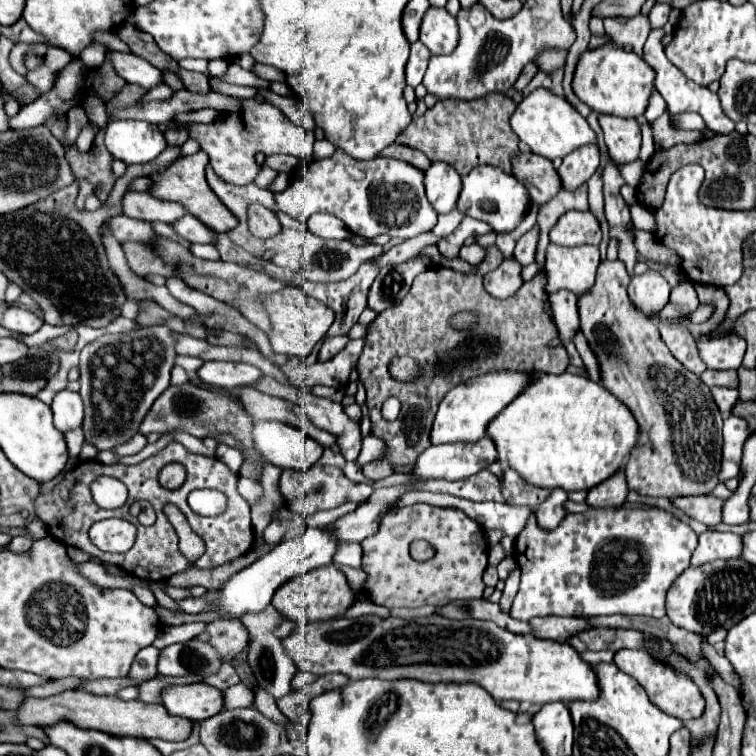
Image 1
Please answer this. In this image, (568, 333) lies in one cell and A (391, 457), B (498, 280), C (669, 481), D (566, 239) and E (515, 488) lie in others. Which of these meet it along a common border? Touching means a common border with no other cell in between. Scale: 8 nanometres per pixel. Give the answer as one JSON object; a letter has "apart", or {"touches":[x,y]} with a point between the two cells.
{"A":{"touches":[556,326]},"B":"apart","C":{"touches":[579,315]},"D":"apart","E":"apart"}

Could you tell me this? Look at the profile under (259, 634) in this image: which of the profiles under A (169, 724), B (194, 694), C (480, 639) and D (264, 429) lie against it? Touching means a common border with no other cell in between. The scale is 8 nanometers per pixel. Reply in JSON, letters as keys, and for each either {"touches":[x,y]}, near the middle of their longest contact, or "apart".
{"A":"apart","B":"apart","C":{"touches":[289,654]},"D":"apart"}

